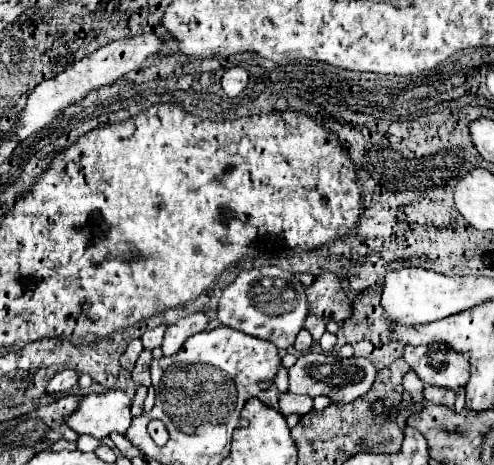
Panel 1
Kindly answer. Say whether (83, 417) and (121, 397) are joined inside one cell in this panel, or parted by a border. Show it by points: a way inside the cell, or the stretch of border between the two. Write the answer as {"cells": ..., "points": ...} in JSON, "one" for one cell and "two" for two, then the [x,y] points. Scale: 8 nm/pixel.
{"cells":"one","points":[[102,411]]}

